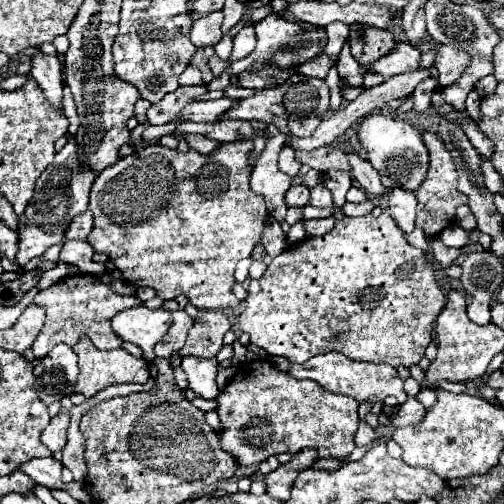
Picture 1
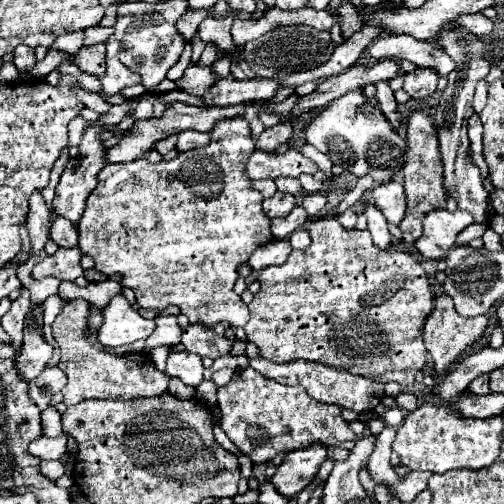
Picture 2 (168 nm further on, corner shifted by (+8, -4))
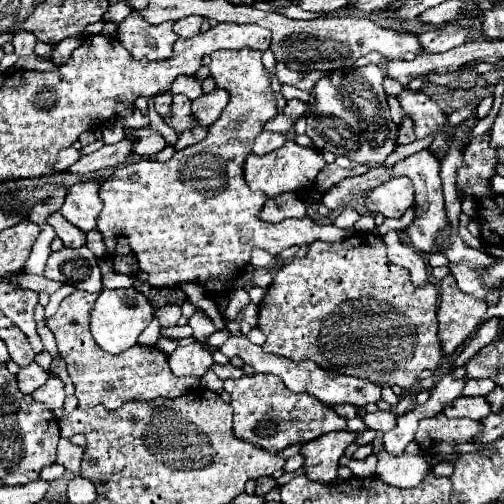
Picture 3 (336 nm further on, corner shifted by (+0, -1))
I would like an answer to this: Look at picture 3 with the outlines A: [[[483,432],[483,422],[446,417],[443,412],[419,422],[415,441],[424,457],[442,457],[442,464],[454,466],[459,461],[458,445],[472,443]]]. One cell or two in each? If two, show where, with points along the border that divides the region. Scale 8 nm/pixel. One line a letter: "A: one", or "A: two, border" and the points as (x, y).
A: one

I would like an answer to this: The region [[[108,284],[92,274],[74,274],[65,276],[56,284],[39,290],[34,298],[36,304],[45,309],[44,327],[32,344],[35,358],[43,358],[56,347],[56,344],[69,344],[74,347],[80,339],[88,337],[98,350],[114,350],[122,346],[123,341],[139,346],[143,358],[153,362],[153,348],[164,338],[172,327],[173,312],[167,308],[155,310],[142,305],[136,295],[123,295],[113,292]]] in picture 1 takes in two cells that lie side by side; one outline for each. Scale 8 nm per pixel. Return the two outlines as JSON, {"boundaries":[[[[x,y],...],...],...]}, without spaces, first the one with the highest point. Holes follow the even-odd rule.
{"boundaries":[[[[74,274],[65,276],[56,284],[39,290],[34,298],[36,304],[45,309],[44,327],[32,344],[35,358],[43,358],[56,347],[56,344],[69,344],[74,347],[80,339],[88,337],[98,350],[114,350],[122,346],[120,336],[112,330],[113,316],[126,310],[142,305],[136,295],[123,295],[113,292],[108,284],[104,284],[99,277],[92,274]]],[[[140,305],[116,313],[111,326],[122,341],[139,346],[144,360],[153,362],[153,348],[172,327],[172,317],[173,312],[167,308],[159,307],[152,310]]]]}

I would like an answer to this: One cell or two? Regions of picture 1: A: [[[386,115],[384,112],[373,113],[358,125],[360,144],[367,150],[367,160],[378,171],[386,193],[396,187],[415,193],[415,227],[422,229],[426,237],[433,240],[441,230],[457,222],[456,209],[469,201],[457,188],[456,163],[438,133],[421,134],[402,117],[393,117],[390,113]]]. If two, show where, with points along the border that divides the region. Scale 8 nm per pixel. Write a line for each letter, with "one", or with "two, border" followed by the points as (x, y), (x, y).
A: two, border (422, 134), (421, 139), (428, 153), (428, 169), (423, 181), (416, 188), (416, 192)

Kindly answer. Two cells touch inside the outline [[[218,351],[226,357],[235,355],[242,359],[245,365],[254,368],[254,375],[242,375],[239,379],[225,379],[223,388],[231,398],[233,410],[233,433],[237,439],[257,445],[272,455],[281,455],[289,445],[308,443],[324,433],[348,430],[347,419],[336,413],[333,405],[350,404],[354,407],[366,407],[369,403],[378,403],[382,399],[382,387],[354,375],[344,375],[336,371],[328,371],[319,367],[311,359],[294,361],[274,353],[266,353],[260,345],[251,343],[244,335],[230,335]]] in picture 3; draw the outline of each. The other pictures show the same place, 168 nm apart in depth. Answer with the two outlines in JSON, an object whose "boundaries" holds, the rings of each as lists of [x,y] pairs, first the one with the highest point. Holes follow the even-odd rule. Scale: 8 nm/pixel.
{"boundaries":[[[[230,335],[228,340],[222,346],[218,347],[218,351],[224,353],[226,357],[234,357],[235,355],[242,359],[245,365],[254,368],[257,373],[265,373],[276,375],[282,378],[286,384],[286,388],[298,393],[310,393],[316,397],[316,400],[322,401],[325,405],[341,405],[350,404],[354,407],[366,407],[369,403],[378,403],[382,399],[382,387],[354,375],[344,375],[336,371],[328,371],[319,367],[317,363],[311,359],[302,359],[294,361],[286,357],[276,355],[274,353],[266,353],[260,345],[251,343],[244,335]]],[[[254,373],[239,379],[225,379],[223,385],[229,394],[227,397],[231,398],[235,437],[272,455],[281,455],[289,445],[308,443],[324,433],[348,430],[347,419],[336,413],[333,406],[316,400],[310,393],[287,389],[279,376]]]]}

